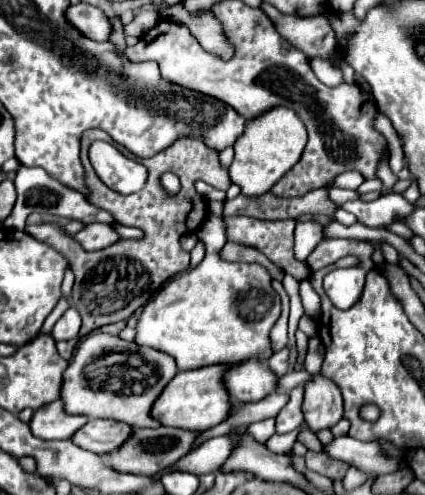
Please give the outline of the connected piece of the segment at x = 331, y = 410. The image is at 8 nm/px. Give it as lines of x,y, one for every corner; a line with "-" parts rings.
317,373
303,387
303,415
311,431
327,429
343,417
343,397
333,379

